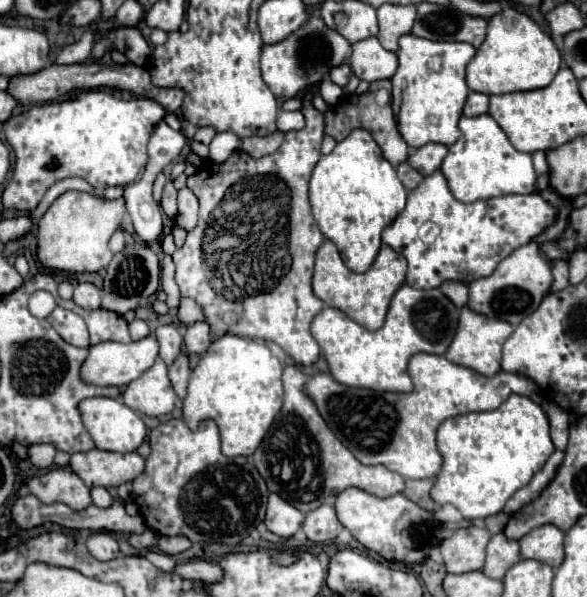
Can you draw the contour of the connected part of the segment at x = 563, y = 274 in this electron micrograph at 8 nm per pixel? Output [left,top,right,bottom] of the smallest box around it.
[549,260,569,292]

